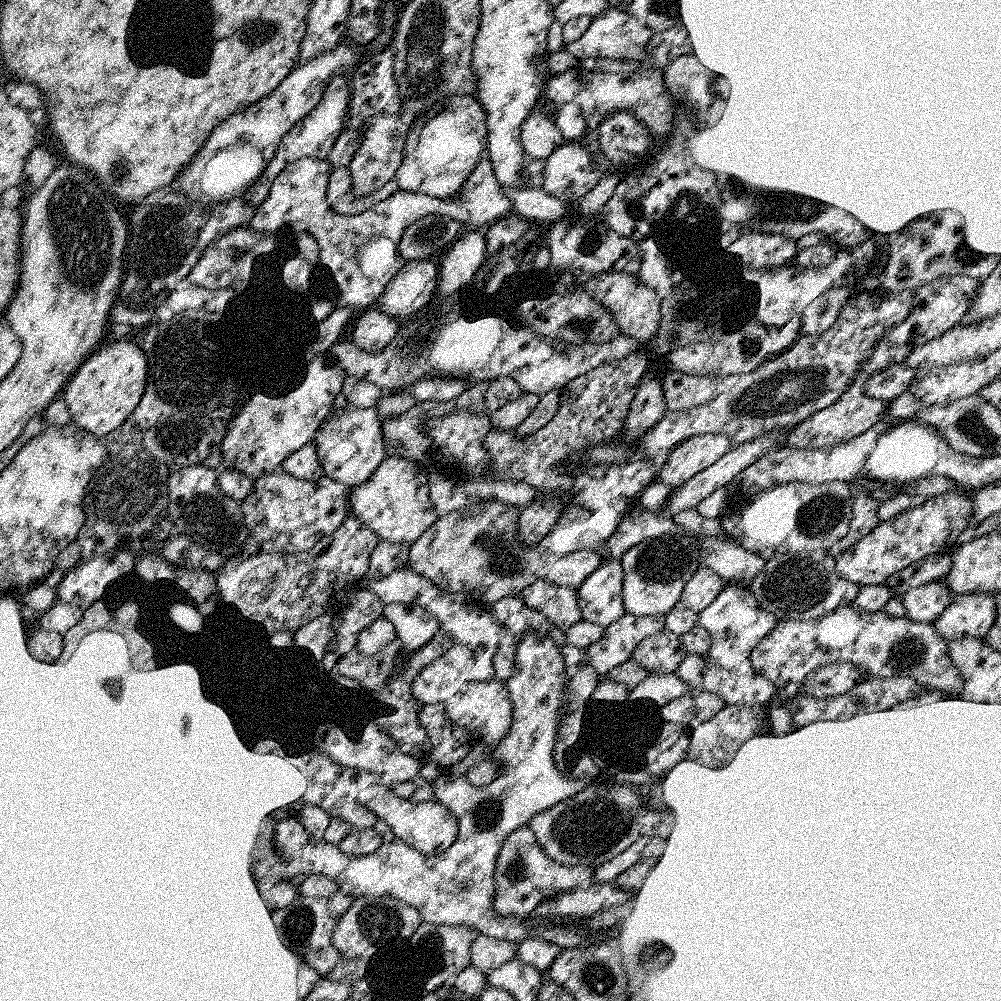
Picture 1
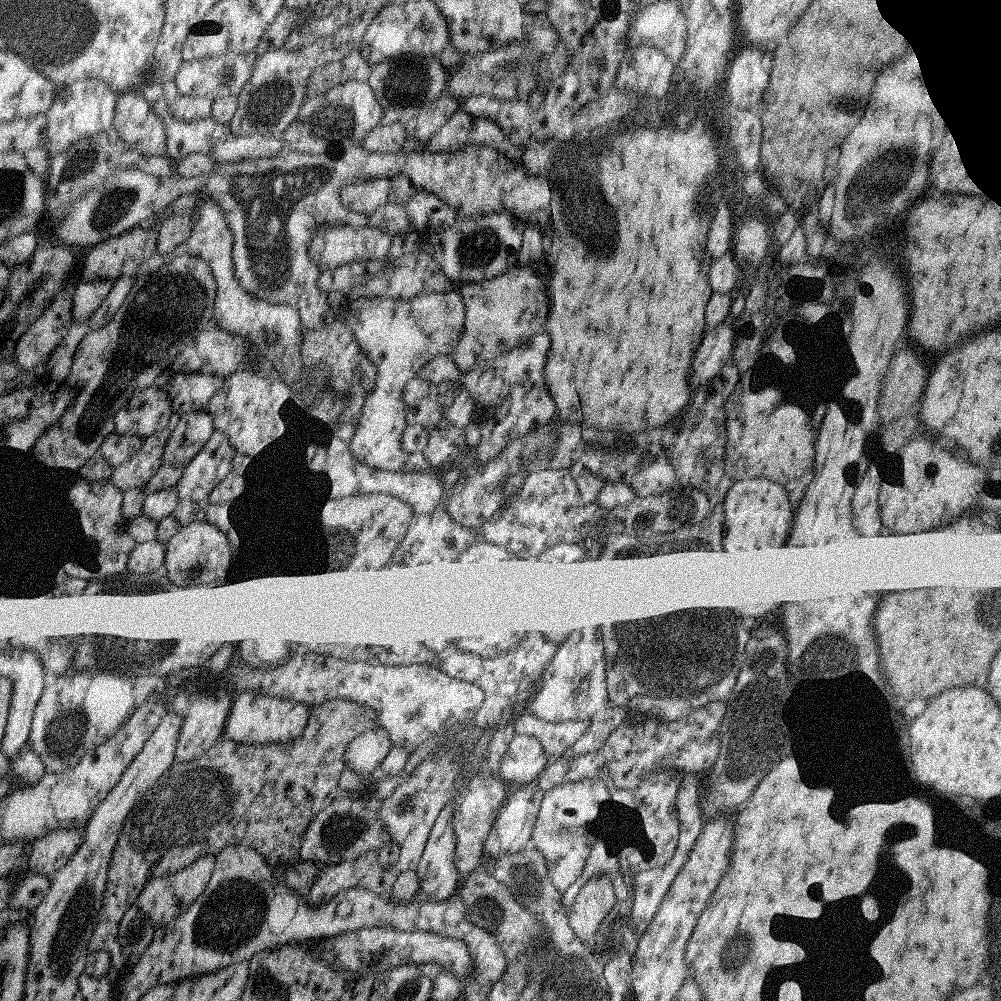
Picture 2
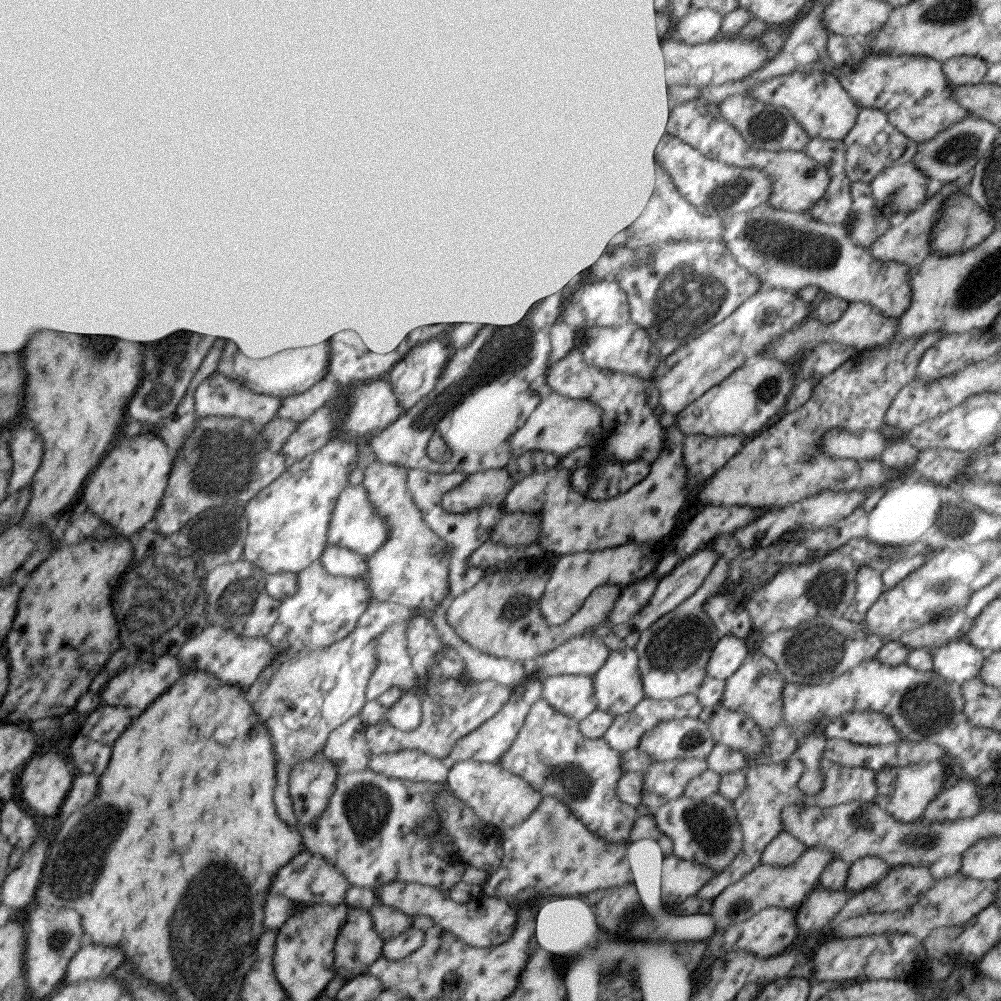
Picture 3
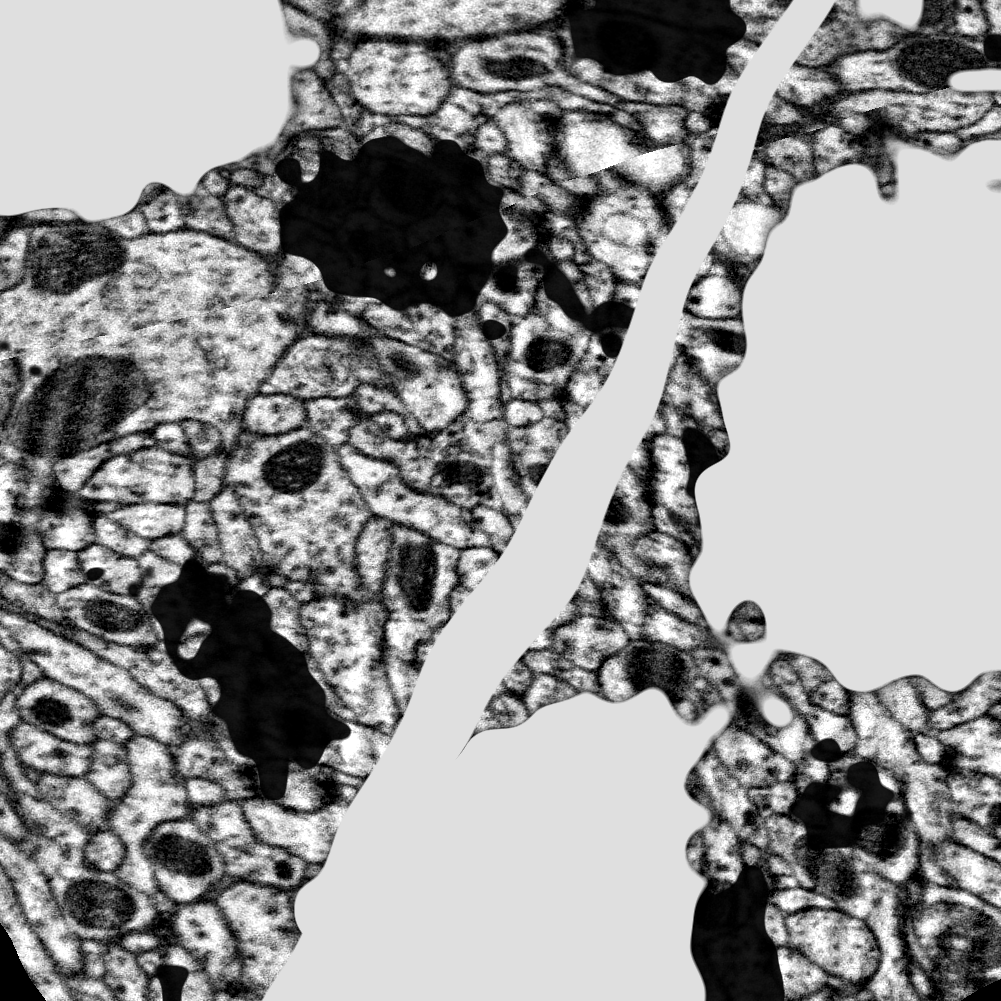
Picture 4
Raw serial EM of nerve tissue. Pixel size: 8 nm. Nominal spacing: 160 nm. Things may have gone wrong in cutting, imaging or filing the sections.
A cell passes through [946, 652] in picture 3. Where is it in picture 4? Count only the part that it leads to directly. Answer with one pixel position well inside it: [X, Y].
[770, 923]

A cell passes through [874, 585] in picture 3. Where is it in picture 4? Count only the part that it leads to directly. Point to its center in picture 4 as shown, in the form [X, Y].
[780, 797]

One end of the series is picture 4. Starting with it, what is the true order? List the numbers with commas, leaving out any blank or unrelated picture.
4, 3, 1, 2

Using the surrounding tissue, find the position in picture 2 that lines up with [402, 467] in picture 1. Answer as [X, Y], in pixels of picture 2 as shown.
[461, 651]

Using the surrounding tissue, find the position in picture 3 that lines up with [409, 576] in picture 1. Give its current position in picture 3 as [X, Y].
[447, 651]

